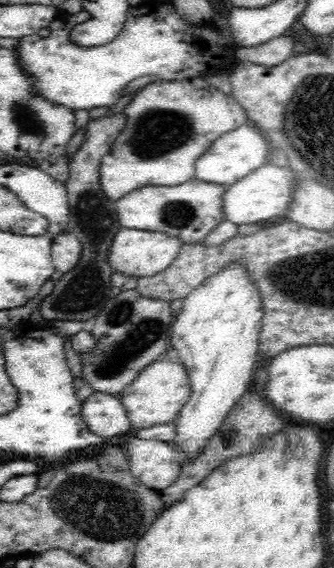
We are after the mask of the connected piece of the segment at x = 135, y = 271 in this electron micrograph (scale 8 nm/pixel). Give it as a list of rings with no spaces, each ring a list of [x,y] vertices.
[[[120,228],[114,235],[108,264],[112,271],[120,272],[126,277],[150,277],[164,271],[168,265],[180,254],[183,241],[178,237],[170,236],[157,231],[144,231],[139,229]]]

